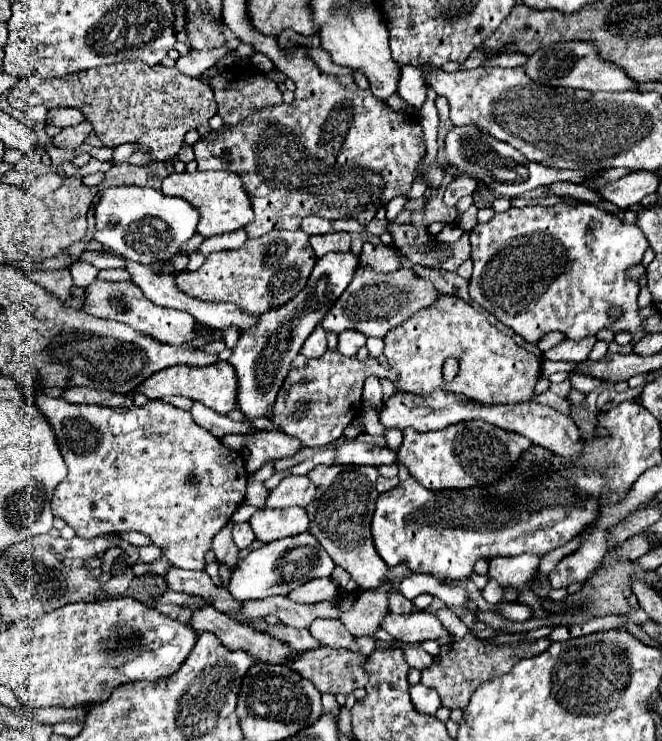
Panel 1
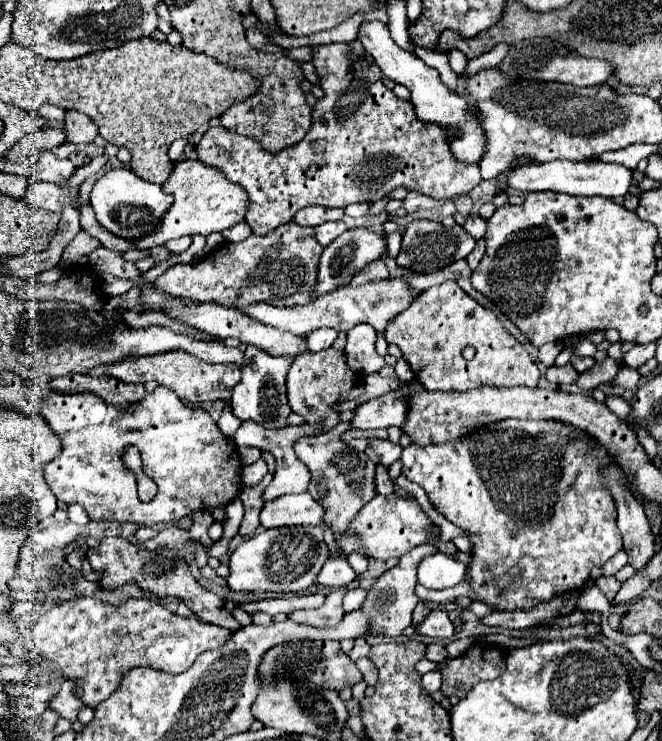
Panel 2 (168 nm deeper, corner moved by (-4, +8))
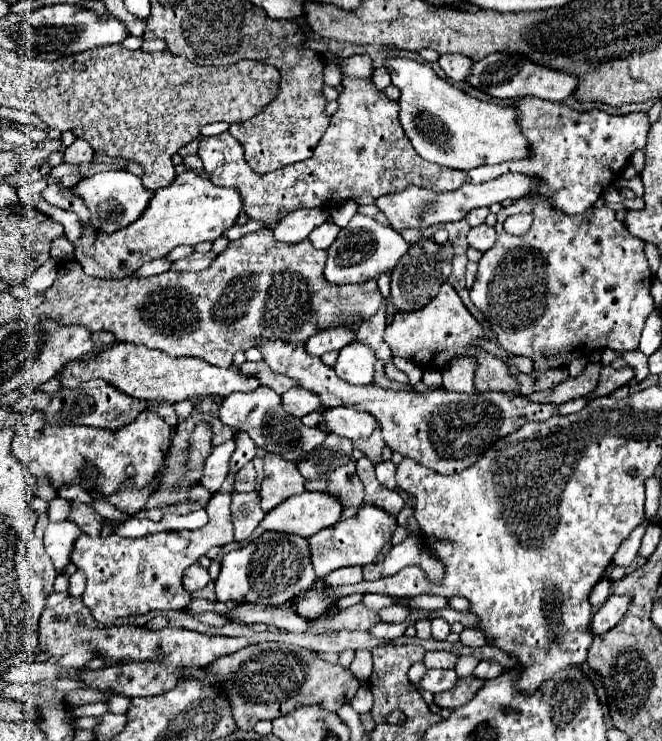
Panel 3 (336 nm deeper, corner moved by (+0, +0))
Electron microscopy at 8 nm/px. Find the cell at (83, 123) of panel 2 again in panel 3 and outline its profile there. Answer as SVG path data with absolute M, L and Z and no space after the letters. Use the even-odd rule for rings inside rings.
M77 138L71 146L67 146L65 150L65 162L67 164L83 164L83 162L91 162L93 160L93 148L89 148L89 144L81 138Z

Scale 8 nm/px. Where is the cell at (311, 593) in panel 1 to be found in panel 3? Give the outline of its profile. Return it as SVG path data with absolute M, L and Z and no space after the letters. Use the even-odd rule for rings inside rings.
M347 566L347 568L341 568L341 570L335 570L331 572L325 582L333 588L337 586L343 586L343 584L357 584L363 580L363 568L361 566Z

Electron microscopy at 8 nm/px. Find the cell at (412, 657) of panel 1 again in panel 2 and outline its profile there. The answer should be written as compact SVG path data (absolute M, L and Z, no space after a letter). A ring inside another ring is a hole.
M427 644L427 650L425 650L425 658L437 662L437 664L443 664L447 660L447 650L445 646L441 644Z

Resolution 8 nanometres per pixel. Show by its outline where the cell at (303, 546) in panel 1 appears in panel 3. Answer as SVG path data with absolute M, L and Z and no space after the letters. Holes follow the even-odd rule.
M263 532L259 540L223 556L221 572L215 580L215 594L219 602L281 606L297 596L297 592L309 588L315 580L317 576L309 560L309 546L305 538L283 532Z

